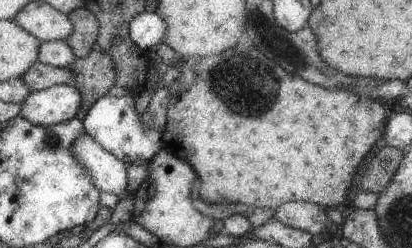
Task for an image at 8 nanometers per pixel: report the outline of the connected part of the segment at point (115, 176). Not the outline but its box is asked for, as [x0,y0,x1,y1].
[74,135,127,195]

